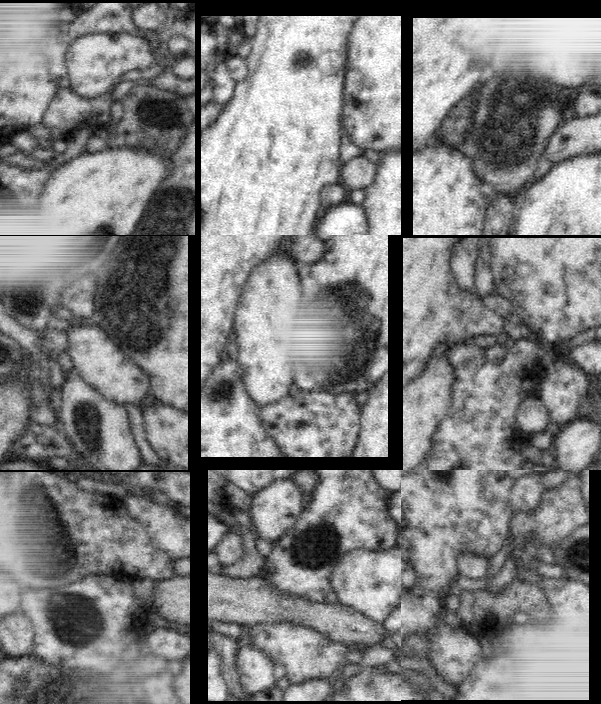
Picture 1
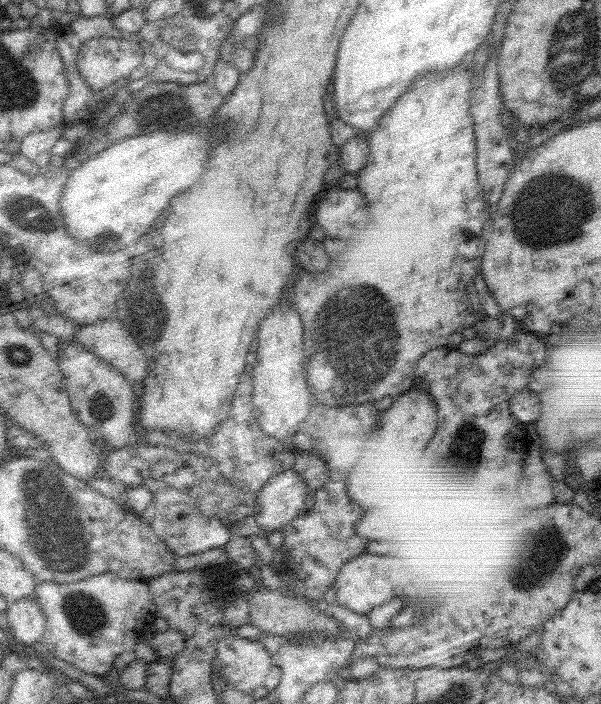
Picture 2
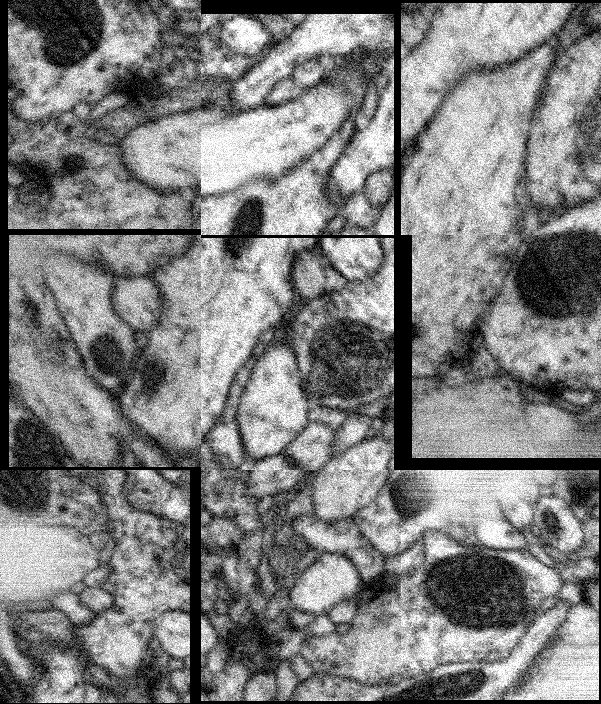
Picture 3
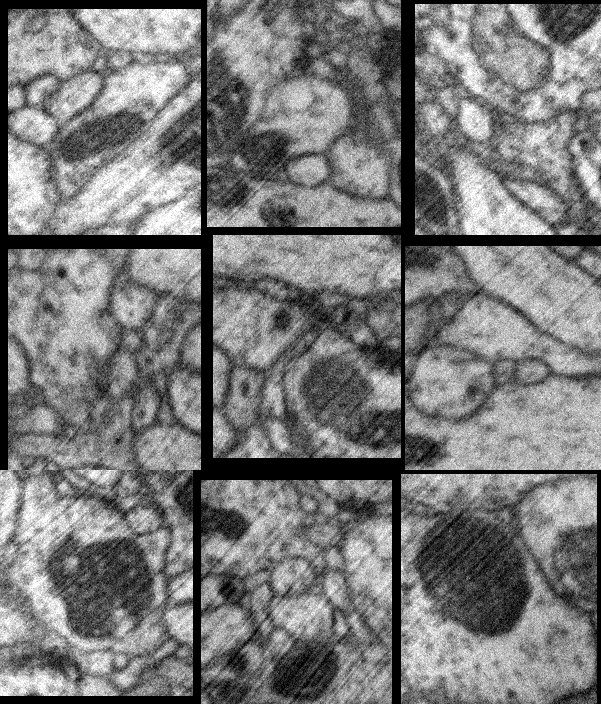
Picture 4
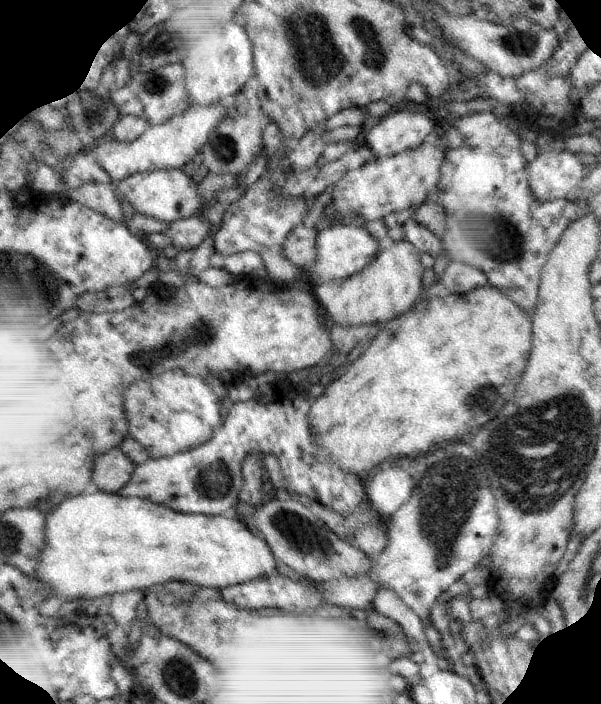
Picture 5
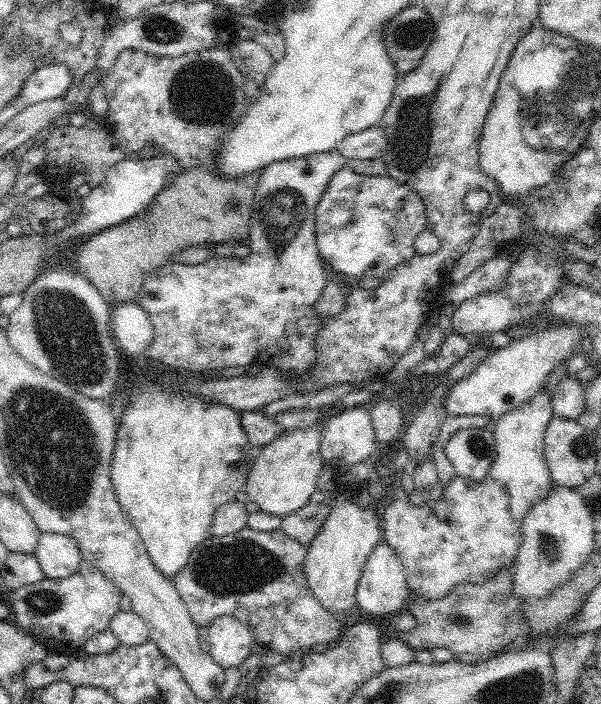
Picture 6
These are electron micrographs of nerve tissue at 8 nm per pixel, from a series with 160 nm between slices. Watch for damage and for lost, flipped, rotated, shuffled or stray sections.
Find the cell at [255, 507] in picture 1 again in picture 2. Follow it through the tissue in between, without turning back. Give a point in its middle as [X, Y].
[282, 502]

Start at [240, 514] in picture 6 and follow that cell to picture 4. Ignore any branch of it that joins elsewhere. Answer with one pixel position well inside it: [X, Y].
[131, 305]

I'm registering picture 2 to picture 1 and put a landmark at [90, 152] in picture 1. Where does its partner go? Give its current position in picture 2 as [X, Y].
[96, 149]

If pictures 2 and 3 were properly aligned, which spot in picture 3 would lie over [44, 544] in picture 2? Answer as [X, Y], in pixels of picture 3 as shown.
[8, 492]

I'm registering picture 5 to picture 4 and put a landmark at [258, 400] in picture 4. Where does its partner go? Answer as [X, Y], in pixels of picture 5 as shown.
[303, 272]

